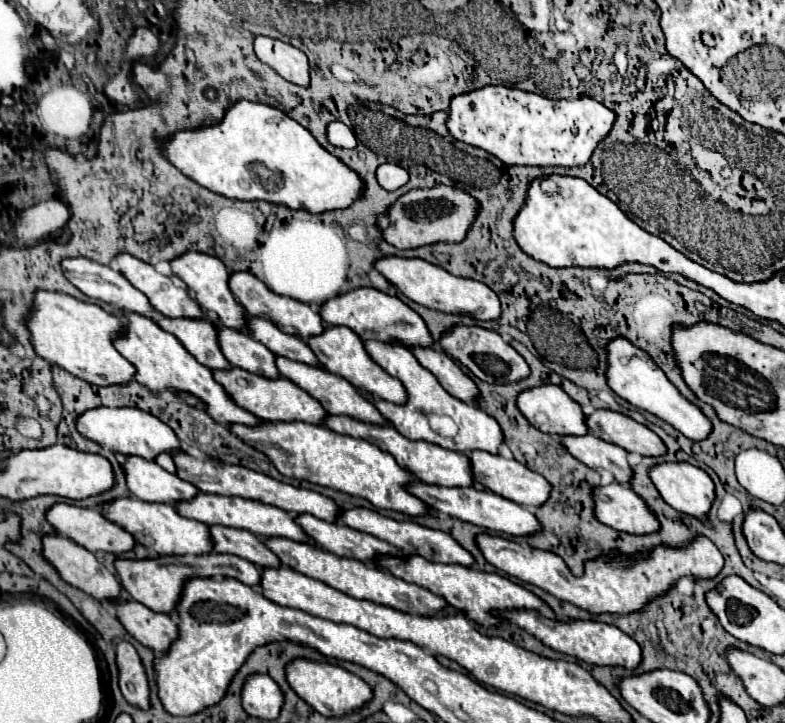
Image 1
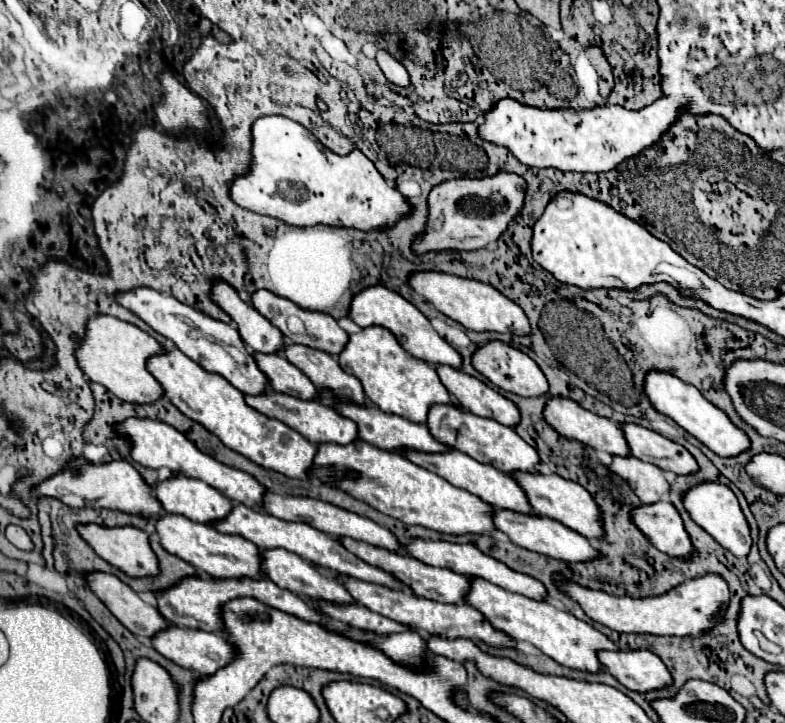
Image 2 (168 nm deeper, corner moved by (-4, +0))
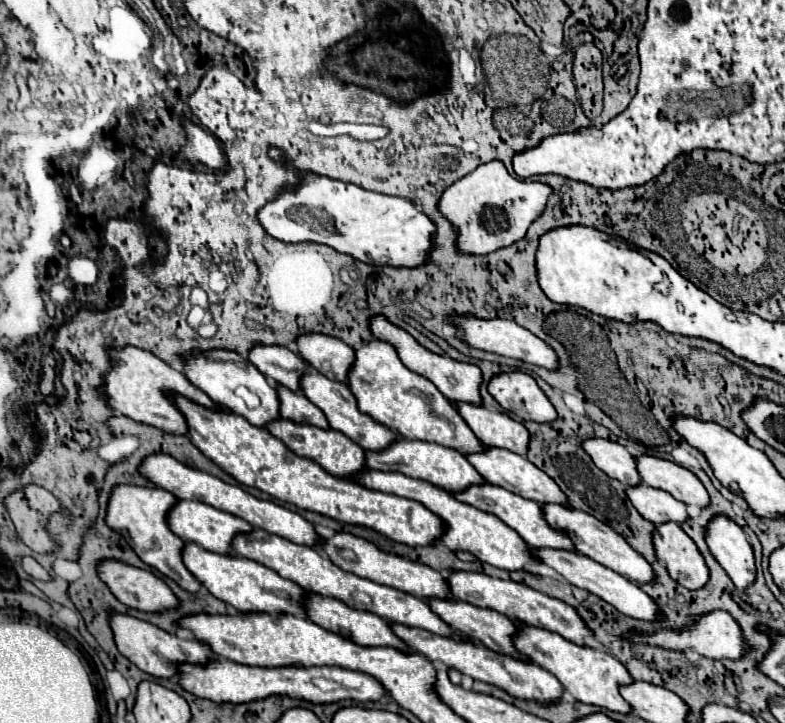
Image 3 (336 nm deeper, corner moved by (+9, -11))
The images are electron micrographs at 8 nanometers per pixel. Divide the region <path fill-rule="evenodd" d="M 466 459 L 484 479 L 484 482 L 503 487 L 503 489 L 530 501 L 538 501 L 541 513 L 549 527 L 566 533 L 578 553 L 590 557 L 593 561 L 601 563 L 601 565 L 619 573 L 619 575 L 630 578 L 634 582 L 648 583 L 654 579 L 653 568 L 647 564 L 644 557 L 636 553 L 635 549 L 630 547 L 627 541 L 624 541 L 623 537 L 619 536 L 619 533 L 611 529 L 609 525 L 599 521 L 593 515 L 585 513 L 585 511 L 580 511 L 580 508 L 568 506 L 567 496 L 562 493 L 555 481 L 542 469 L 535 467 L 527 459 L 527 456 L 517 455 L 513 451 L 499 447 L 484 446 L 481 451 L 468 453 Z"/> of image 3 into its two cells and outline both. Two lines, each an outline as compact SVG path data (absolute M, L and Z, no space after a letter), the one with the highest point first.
M484 446L481 451L476 453L468 453L466 455L467 461L475 468L484 482L497 487L503 487L511 493L516 493L530 501L538 501L542 503L559 503L560 505L568 506L568 499L565 496L555 481L544 473L542 469L535 467L527 456L517 455L513 451L499 447Z
M542 503L540 506L544 520L547 521L549 527L566 533L571 538L572 545L575 546L578 553L590 557L593 561L601 563L601 565L619 573L619 575L630 578L634 582L648 583L654 579L653 568L647 564L646 559L636 553L635 549L630 547L627 541L624 541L623 537L619 536L619 533L611 529L606 523L599 521L585 511L580 511L580 508L560 505L559 503Z

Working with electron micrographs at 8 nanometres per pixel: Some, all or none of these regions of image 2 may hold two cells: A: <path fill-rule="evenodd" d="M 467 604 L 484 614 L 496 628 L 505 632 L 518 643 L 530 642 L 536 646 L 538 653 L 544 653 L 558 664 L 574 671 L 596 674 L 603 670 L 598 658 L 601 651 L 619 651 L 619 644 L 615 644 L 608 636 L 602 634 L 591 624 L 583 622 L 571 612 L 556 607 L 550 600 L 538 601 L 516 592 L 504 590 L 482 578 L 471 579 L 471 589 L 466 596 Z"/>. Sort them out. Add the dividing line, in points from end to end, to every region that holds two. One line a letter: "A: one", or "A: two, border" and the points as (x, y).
A: one

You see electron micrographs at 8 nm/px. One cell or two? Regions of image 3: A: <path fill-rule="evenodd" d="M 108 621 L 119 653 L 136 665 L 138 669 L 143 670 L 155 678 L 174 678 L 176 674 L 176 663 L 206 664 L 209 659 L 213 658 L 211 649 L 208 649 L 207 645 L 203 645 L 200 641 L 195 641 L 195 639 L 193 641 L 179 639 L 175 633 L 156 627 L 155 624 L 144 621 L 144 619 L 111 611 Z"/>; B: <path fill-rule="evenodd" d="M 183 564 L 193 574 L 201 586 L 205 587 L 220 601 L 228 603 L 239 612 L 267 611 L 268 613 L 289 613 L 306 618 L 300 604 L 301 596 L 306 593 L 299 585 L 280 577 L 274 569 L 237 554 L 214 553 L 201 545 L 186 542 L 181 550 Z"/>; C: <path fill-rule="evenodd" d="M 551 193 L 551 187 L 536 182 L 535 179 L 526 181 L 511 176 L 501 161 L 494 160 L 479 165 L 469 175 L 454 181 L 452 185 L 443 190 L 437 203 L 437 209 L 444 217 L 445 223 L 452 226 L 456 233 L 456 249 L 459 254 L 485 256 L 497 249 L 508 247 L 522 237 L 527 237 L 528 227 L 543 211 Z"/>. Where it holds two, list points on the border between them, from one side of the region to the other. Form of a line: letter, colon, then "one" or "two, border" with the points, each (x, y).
A: one
B: one
C: one

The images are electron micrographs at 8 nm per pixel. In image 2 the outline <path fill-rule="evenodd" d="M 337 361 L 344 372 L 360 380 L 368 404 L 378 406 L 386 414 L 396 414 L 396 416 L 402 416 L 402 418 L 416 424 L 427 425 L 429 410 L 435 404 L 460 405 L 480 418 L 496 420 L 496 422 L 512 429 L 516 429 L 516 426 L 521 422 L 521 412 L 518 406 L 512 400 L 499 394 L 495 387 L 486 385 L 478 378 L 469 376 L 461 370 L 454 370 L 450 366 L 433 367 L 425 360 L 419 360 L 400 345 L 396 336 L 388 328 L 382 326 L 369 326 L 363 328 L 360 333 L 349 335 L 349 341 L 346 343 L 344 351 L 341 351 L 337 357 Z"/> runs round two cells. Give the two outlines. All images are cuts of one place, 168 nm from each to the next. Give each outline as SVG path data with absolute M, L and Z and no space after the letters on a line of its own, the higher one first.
M369 326L360 333L352 333L337 361L344 372L360 380L368 404L378 406L386 414L396 414L410 422L427 425L432 406L457 405L435 367L408 353L388 328Z
M436 366L435 370L442 384L456 399L457 405L480 418L496 420L512 429L520 424L521 412L518 406L499 394L495 387L450 366Z

